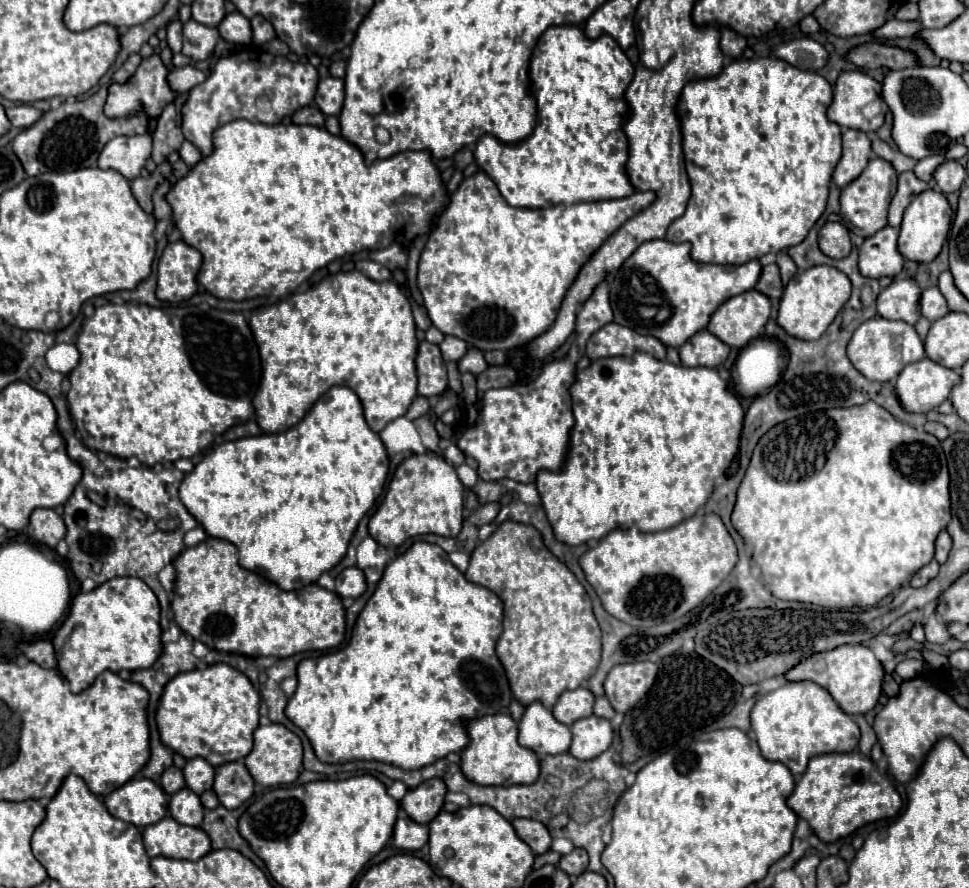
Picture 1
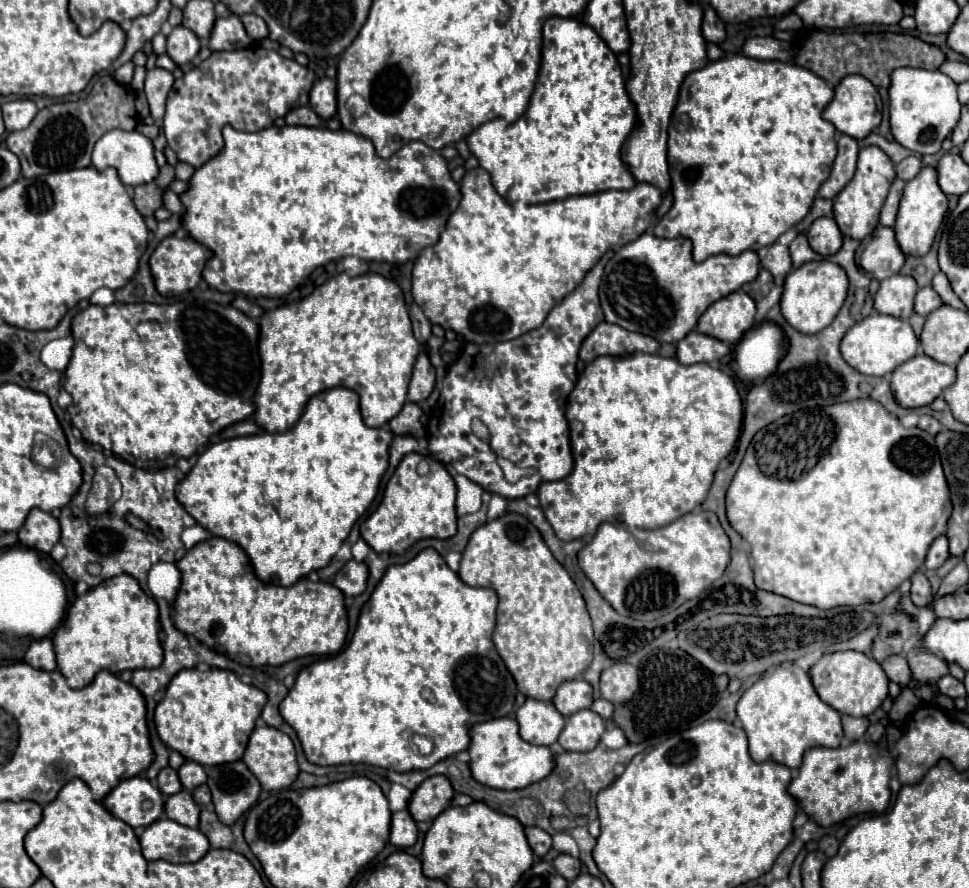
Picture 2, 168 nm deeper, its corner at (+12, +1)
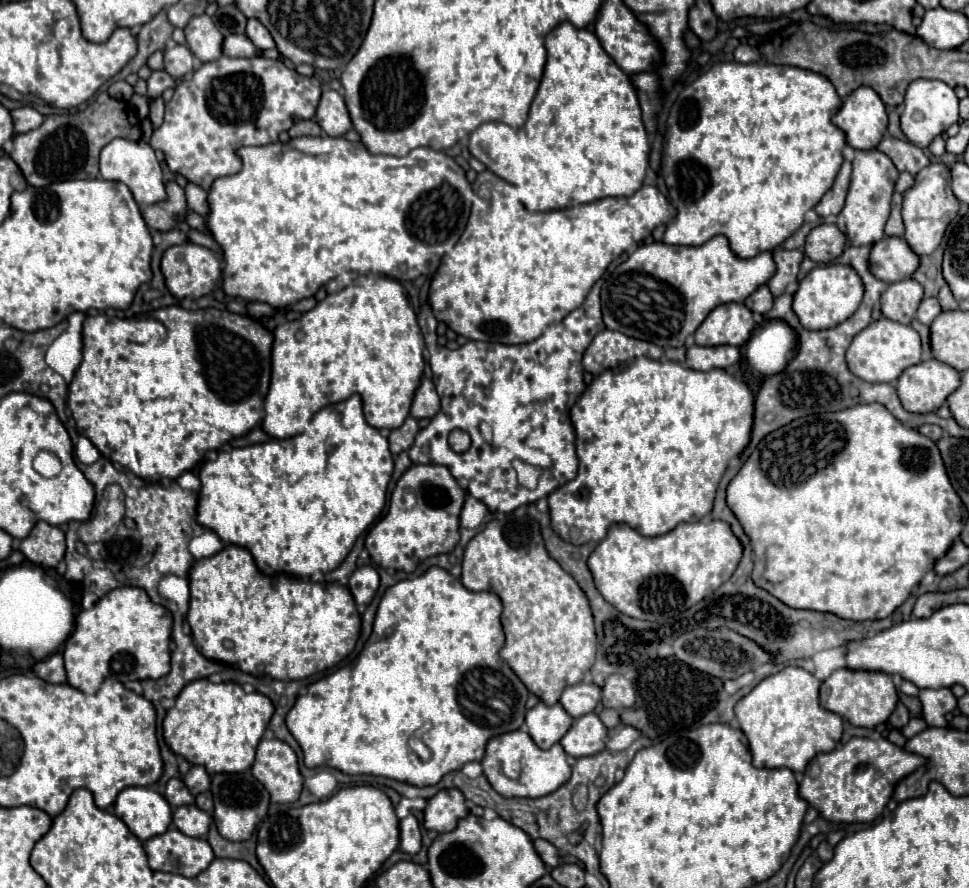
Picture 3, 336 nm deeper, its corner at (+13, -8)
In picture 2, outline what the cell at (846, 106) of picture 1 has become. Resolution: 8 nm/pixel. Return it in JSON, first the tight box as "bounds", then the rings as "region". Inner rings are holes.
{"bounds":[823,75,883,139],"region":[[[847,75],[835,87],[835,97],[823,111],[823,119],[833,123],[837,127],[837,131],[841,131],[853,139],[865,139],[881,123],[881,117],[883,117],[881,107],[883,107],[883,103],[877,93],[877,87],[869,79],[865,79],[863,75]]]}

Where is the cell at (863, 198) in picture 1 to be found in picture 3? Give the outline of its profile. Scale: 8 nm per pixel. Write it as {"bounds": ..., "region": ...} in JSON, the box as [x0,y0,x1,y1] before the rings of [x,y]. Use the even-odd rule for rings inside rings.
{"bounds":[836,150,896,246],"region":[[[856,150],[852,162],[852,184],[846,196],[846,204],[836,222],[836,226],[852,246],[866,246],[884,238],[884,224],[890,214],[890,200],[894,194],[896,178],[896,166],[880,150]]]}

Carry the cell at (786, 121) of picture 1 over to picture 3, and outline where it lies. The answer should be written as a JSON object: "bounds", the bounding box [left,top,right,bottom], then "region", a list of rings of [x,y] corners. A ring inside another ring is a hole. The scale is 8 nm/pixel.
{"bounds":[662,62,846,258],"region":[[[724,62],[712,66],[692,84],[688,84],[672,102],[668,120],[666,120],[666,144],[662,152],[662,178],[666,182],[672,206],[676,206],[676,220],[666,228],[662,242],[664,244],[682,244],[682,246],[700,246],[714,236],[726,236],[732,252],[740,258],[752,258],[760,252],[774,250],[786,238],[790,238],[804,222],[808,210],[812,210],[820,198],[832,188],[838,168],[842,164],[842,148],[846,146],[844,132],[832,124],[832,116],[840,110],[842,100],[836,94],[832,82],[816,72],[794,68],[794,66],[776,66],[776,64],[740,64],[740,62]]]}

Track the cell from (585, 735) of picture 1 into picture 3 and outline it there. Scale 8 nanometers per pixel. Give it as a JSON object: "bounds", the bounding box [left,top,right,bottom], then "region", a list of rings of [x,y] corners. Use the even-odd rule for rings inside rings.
{"bounds":[560,712,608,758],"region":[[[590,712],[574,720],[570,730],[560,740],[560,744],[564,752],[572,758],[592,756],[604,750],[606,734],[608,734],[608,728],[600,722],[600,718],[594,712]]]}

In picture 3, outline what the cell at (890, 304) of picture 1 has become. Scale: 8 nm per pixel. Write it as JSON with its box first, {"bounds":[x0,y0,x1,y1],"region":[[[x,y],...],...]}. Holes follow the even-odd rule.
{"bounds":[880,278,924,324],"region":[[[908,278],[894,282],[882,292],[880,298],[882,316],[888,320],[896,320],[900,324],[910,324],[922,298],[924,298],[924,290],[916,280]]]}

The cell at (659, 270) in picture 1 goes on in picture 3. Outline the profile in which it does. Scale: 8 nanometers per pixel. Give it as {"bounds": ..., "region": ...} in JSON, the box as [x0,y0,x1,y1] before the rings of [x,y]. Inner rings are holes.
{"bounds":[602,236,774,348],"region":[[[714,236],[702,246],[644,244],[626,262],[618,264],[604,282],[602,318],[606,328],[616,328],[626,336],[648,340],[662,348],[678,348],[716,306],[744,302],[746,296],[772,278],[774,270],[770,252],[760,252],[748,260],[738,258],[724,236]]]}

